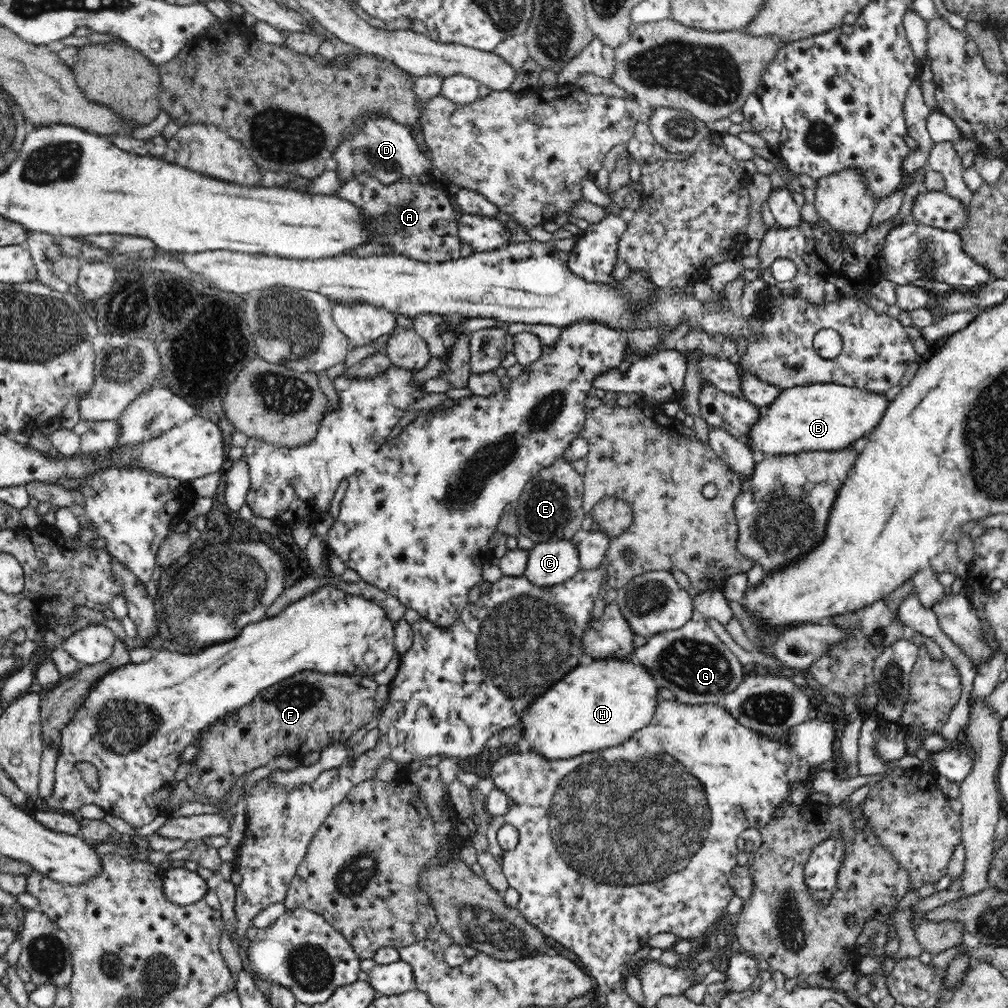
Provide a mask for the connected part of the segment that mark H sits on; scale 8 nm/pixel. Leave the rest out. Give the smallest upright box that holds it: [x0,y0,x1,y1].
[521,657,660,760]

